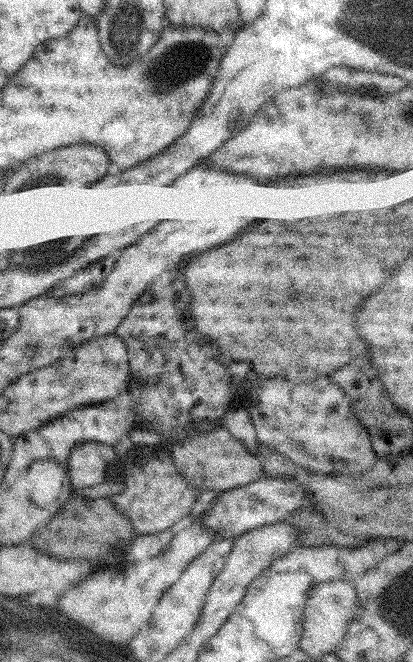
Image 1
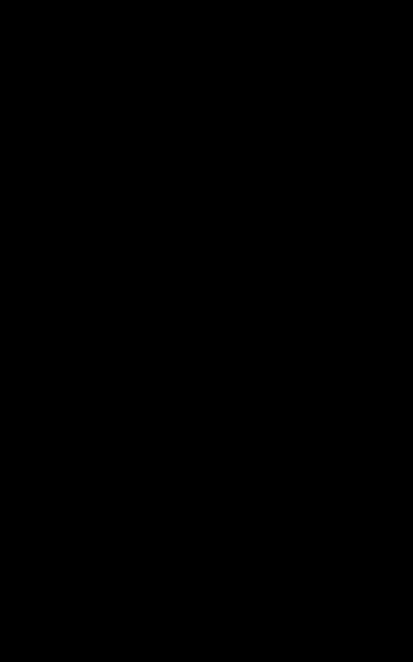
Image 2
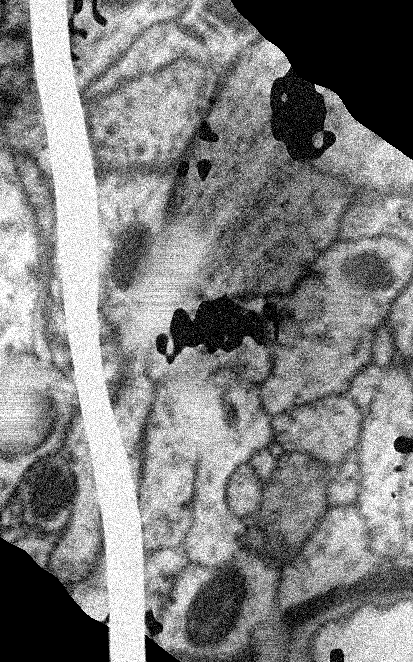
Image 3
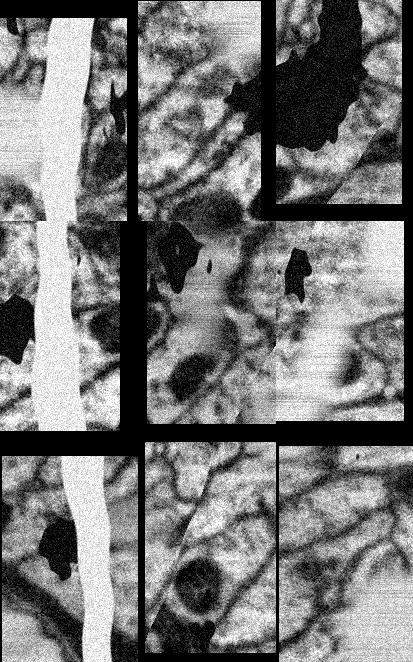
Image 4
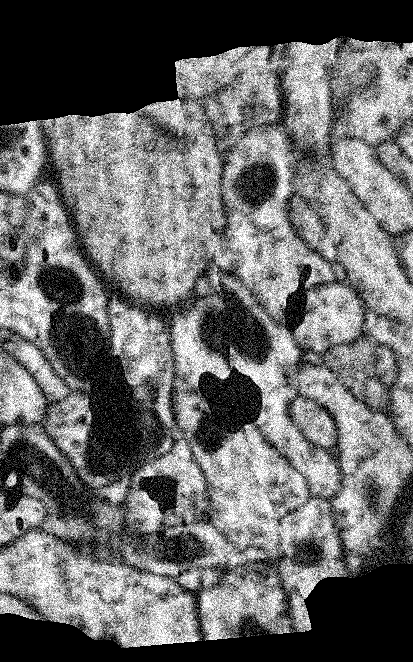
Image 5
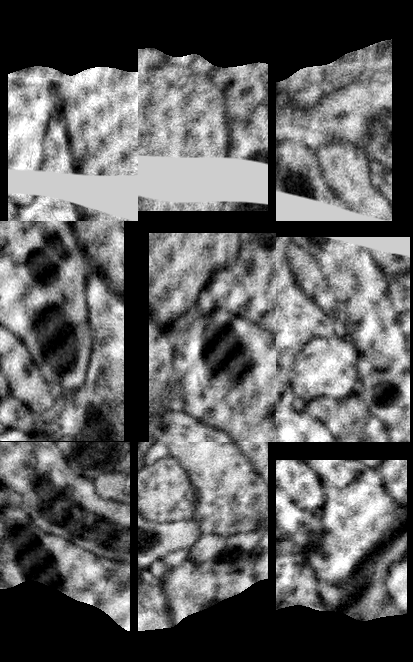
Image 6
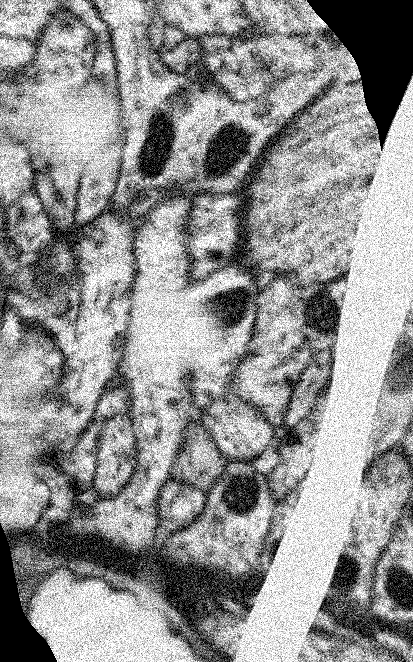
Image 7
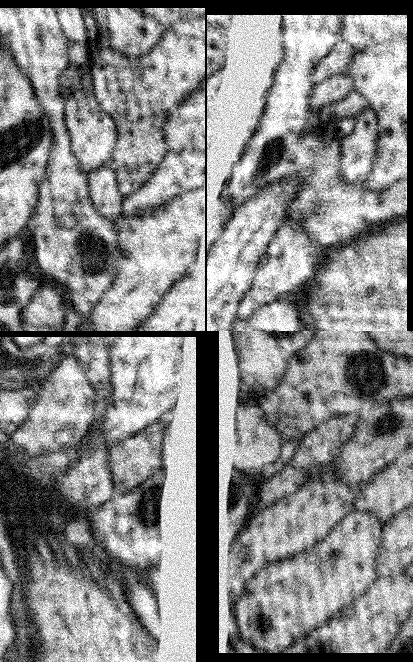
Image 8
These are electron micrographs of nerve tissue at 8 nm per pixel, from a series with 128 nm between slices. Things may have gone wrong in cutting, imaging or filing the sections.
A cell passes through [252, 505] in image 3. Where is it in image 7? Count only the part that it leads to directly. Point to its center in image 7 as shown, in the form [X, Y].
[116, 448]

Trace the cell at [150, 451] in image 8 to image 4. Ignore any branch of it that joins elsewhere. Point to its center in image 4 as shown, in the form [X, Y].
[154, 486]

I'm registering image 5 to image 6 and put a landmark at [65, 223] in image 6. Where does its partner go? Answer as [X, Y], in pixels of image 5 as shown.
[78, 237]

